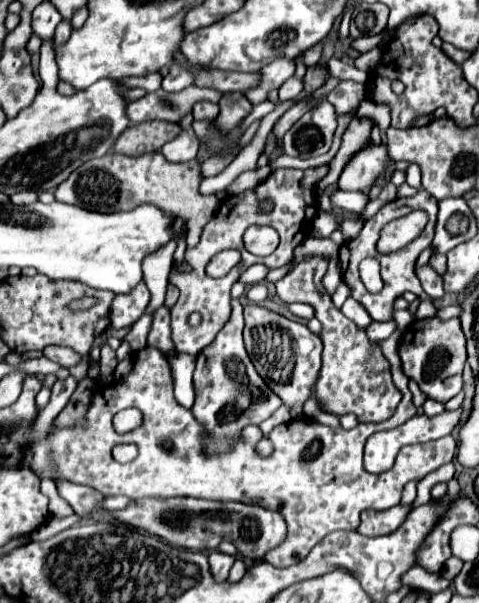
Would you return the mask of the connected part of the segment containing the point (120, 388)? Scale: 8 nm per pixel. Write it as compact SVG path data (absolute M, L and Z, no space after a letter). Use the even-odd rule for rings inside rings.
M397 329L389 339L379 343L391 363L395 387L403 395L395 415L383 423L361 423L349 431L331 429L309 419L283 423L269 433L275 453L267 459L255 453L255 443L261 439L259 427L249 425L241 431L239 441L229 453L209 455L203 451L197 437L189 437L189 431L203 431L203 427L189 409L175 401L167 357L153 347L145 347L137 351L135 367L121 383L111 383L93 393L83 425L59 429L53 439L45 439L39 445L35 451L33 469L41 477L55 475L93 487L103 495L125 495L129 499L201 497L213 501L241 501L279 511L289 525L289 533L281 545L265 553L265 561L275 567L295 565L297 561L305 559L325 535L333 531L355 531L361 511L381 511L399 505L405 483L421 481L427 473L451 463L455 457L457 441L447 435L423 445L403 447L395 459L395 465L385 473L369 473L363 467L365 439L375 431L393 429L415 415L415 405L407 387L409 379L405 377L397 357L401 333L403 331ZM125 407L137 407L143 413L143 423L137 429L121 435L115 433L111 419ZM121 443L137 445L139 453L131 463L121 465L113 459L111 449Z

